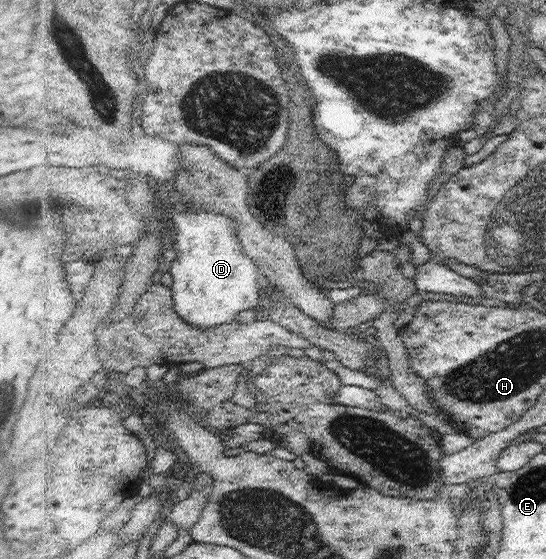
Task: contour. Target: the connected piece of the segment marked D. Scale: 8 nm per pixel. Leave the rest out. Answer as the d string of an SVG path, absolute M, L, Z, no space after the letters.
M216 211L171 213L178 229L177 257L171 263L177 313L200 328L217 327L237 319L241 311L258 310L262 301L259 277L263 273L248 254L238 234L238 223Z

